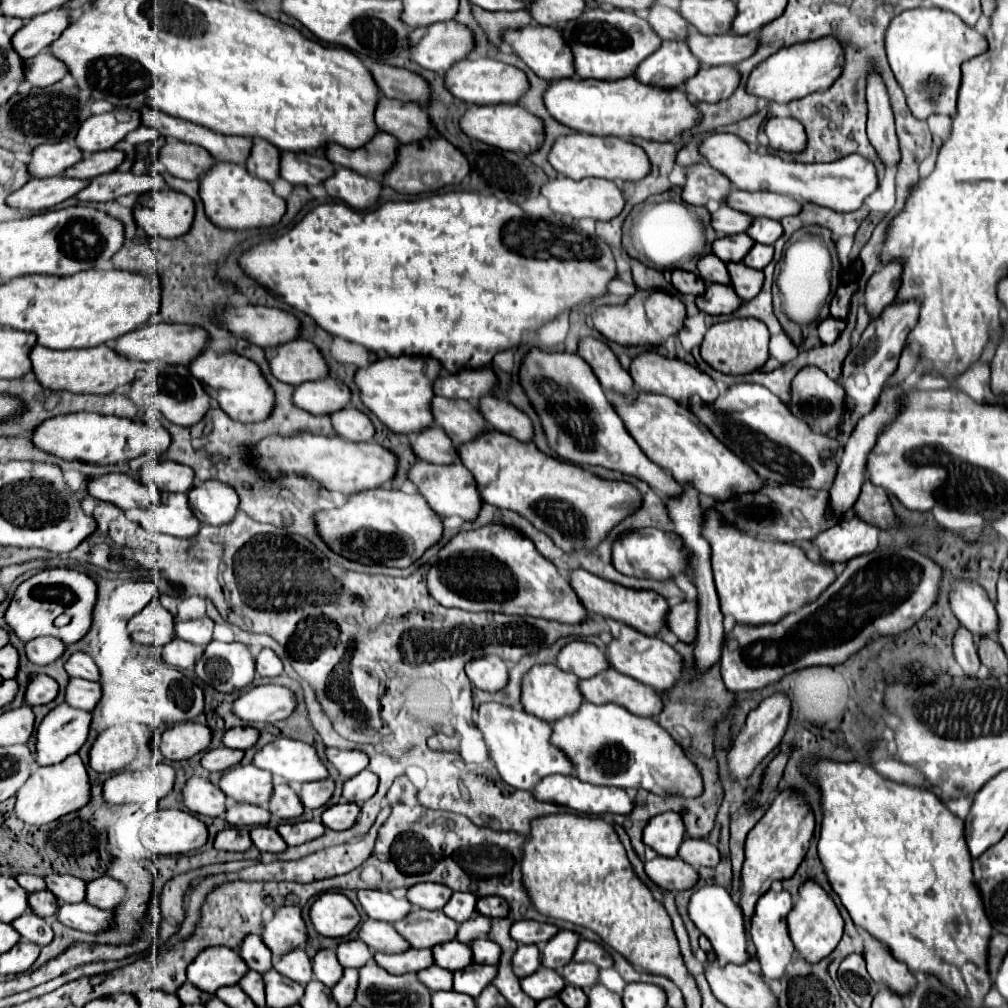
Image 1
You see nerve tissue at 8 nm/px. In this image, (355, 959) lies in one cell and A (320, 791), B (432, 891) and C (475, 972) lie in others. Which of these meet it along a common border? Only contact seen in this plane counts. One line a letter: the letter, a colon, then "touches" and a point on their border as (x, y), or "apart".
A: apart
B: apart
C: apart

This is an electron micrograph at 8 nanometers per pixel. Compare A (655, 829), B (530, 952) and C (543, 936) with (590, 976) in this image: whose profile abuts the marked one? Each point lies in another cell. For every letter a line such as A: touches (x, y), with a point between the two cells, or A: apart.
A: apart
B: apart
C: apart

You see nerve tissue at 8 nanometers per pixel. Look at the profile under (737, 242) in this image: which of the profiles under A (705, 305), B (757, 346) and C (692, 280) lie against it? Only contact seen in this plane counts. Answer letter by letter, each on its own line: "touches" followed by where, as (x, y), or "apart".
A: apart
B: apart
C: apart

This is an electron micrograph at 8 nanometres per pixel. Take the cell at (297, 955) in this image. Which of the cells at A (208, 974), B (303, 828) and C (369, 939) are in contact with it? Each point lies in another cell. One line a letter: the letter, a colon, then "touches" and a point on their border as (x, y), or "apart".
A: apart
B: apart
C: apart

